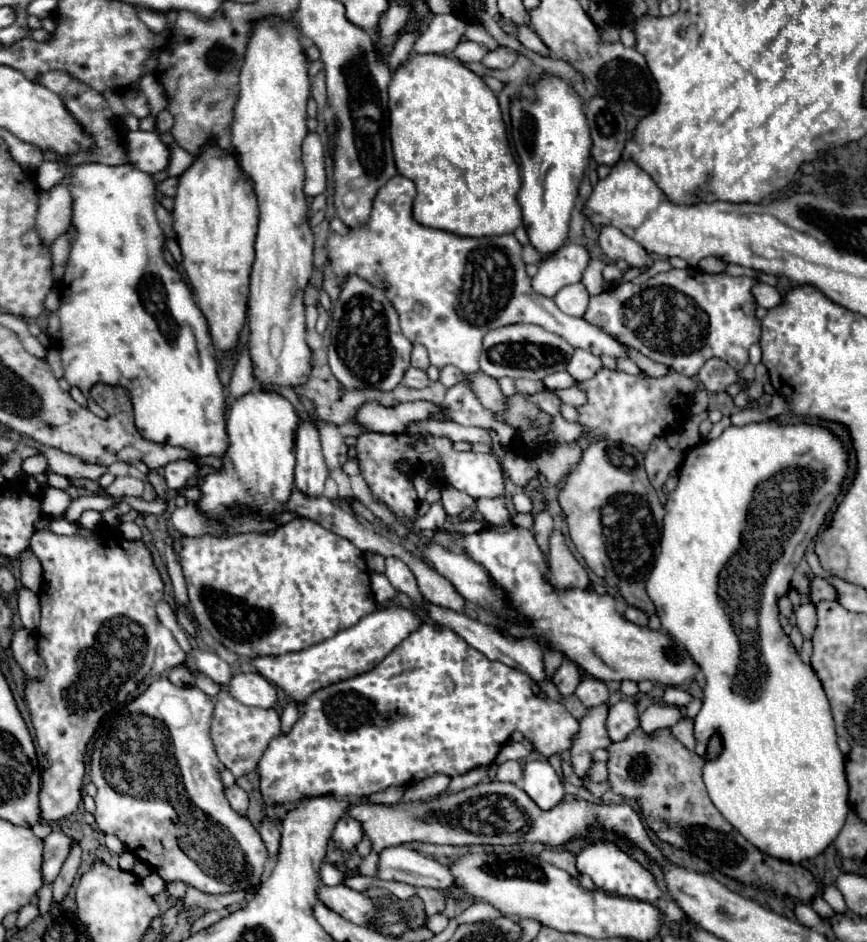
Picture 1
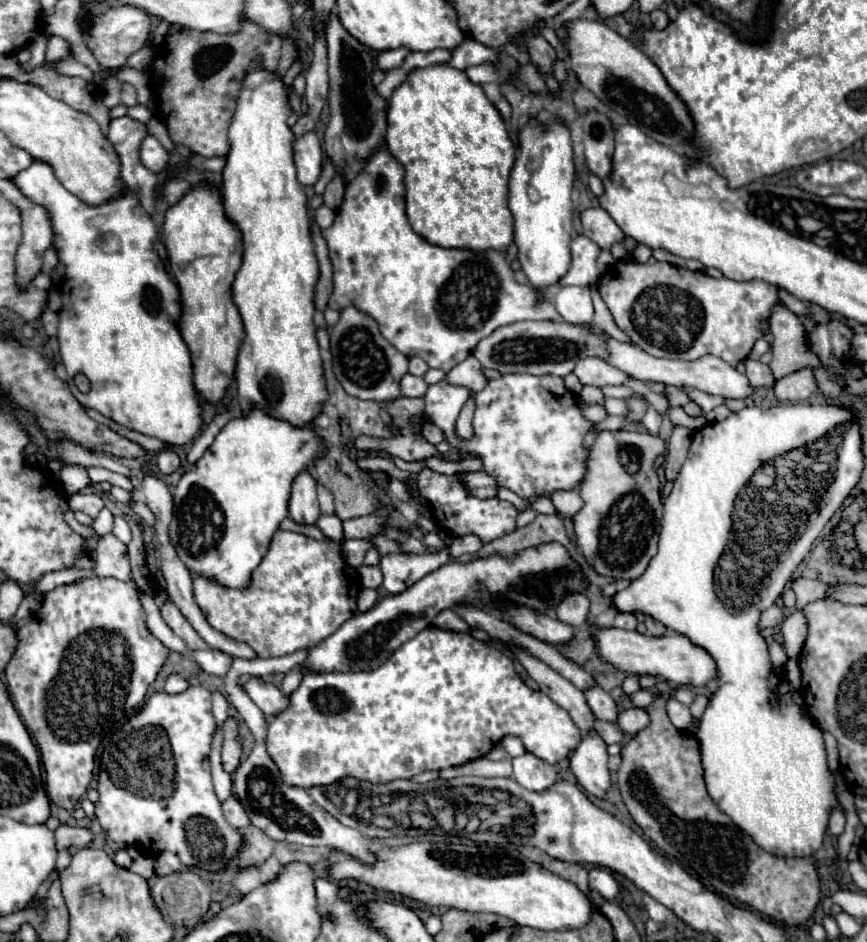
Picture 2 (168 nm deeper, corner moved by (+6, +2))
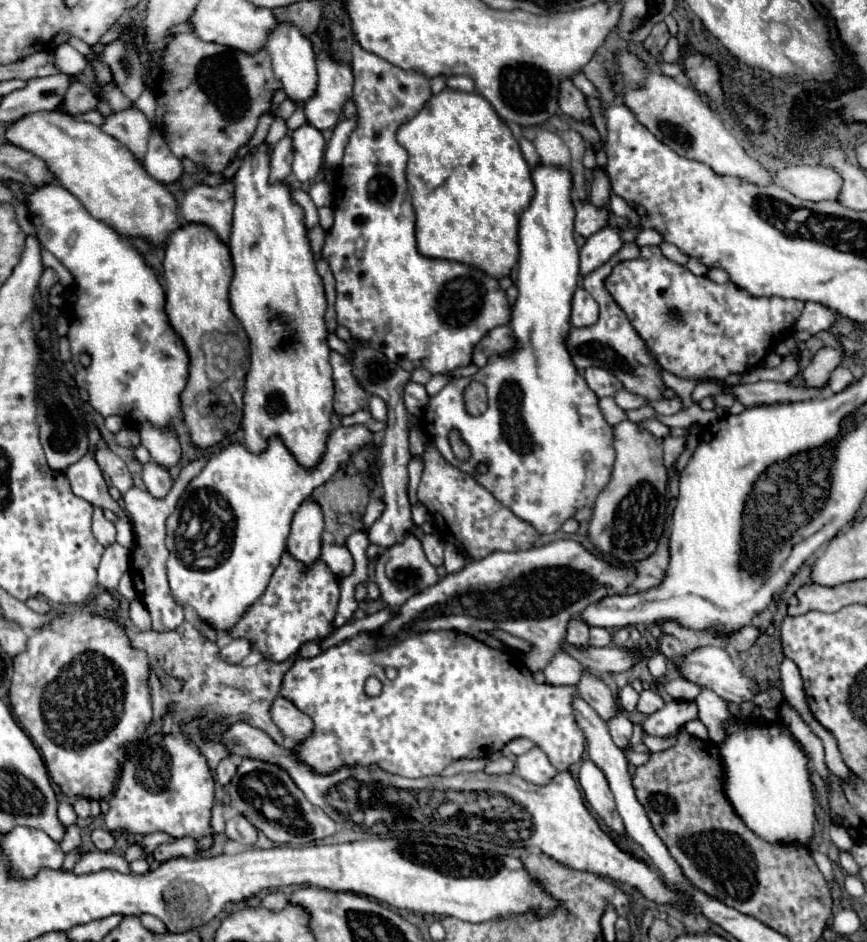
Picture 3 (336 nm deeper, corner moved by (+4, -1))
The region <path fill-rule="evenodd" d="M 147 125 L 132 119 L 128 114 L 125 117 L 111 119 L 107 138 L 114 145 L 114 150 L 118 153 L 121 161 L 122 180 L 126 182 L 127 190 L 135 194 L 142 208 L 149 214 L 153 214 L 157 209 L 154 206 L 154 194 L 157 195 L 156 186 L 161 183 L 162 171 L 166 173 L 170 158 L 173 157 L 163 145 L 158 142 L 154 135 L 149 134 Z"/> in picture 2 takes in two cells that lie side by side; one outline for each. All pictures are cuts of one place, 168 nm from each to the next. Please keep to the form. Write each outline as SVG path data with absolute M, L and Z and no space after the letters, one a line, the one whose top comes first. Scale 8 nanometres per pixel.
M127 114L110 120L107 138L119 155L122 180L126 182L127 190L134 193L142 208L152 215L157 209L154 194L157 195L155 188L161 183L161 177L146 169L140 160L142 141L149 134L146 128L146 124Z
M148 134L144 141L142 141L140 148L140 160L142 165L146 167L152 173L162 176L162 171L166 173L169 164L172 163L170 158L173 157L172 153L169 153L158 142L158 139L154 135Z

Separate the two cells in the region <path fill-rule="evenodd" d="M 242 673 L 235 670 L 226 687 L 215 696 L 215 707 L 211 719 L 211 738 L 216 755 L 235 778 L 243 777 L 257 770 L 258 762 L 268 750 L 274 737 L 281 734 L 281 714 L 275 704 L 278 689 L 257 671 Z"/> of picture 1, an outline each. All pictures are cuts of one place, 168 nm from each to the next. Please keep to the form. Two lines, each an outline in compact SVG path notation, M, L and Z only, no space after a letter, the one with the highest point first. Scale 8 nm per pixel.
M243 669L235 670L226 686L232 697L243 705L270 708L275 707L278 689L262 677L257 671L242 673Z
M226 687L221 688L215 700L210 734L218 759L235 778L253 773L272 739L281 734L280 712L275 707L243 705L232 697Z

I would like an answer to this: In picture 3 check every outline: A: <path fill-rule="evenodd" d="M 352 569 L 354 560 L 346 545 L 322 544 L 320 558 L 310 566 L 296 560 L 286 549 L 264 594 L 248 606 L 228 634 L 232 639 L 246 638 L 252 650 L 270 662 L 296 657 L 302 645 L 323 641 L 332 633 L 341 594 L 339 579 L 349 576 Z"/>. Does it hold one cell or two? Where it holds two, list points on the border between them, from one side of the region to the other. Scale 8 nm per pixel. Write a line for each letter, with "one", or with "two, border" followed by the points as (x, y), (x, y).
A: two, border (319, 558), (328, 568), (339, 578)

